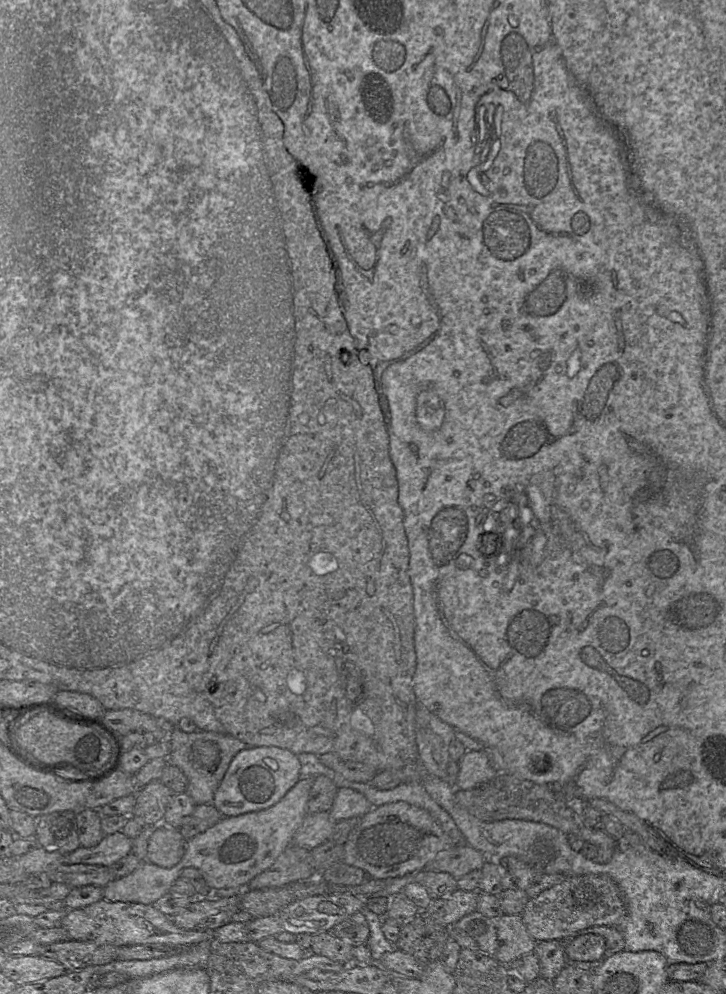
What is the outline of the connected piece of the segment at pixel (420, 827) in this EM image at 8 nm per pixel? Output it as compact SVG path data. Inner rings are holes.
M397 801L374 807L359 817L357 825L351 830L343 845L343 861L346 864L362 869L370 878L391 879L416 874L439 853L455 844L428 811L404 801Z

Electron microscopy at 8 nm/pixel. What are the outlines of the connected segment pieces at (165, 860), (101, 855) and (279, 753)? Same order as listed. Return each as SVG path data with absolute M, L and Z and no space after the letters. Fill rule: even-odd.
M162 821L149 839L146 861L163 868L171 868L184 856L186 842L178 828L169 827Z
M122 831L105 835L94 847L80 846L66 855L68 864L89 864L111 867L132 852L132 839Z
M275 746L248 747L231 761L214 794L213 805L224 817L267 809L279 802L300 779L300 762L294 753Z

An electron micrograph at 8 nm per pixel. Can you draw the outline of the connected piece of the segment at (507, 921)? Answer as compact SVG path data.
M503 914L495 917L497 950L494 958L508 965L523 955L534 952L535 941L529 934L521 915Z

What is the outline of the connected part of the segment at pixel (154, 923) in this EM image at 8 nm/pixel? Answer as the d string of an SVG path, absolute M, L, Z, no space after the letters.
M105 899L78 909L69 909L62 921L71 940L111 944L117 947L147 944L191 946L214 939L215 930L187 930L174 924L153 905L133 902L110 902Z

